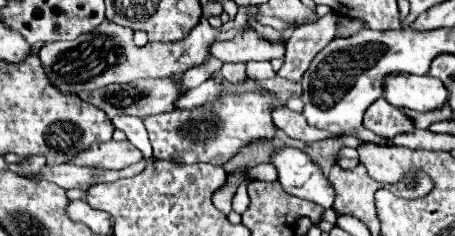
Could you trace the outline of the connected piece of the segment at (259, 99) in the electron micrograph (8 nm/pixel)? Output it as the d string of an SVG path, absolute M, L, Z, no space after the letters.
M280 75L256 81L256 89L248 93L228 93L216 103L196 107L196 109L176 109L172 113L152 115L144 119L154 149L154 159L180 159L180 163L228 163L240 149L254 141L268 141L276 135L276 125L272 123L272 111L284 107L294 95L300 95L302 87L298 81L282 79Z

